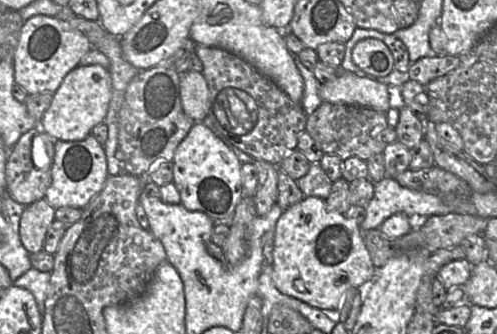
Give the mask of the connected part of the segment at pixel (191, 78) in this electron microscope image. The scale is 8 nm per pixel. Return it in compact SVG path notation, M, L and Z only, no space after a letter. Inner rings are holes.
M187 71L180 74L180 94L184 113L200 122L207 116L209 90L201 72Z

